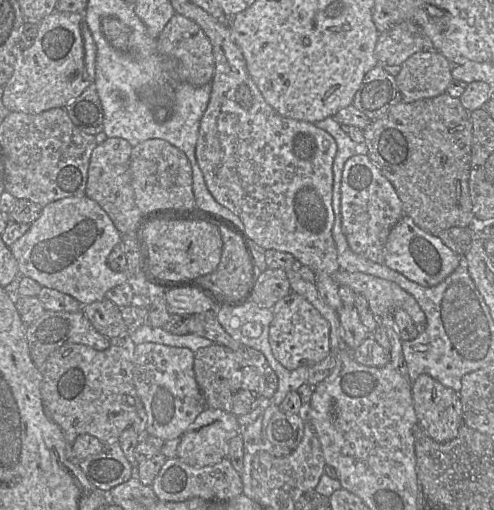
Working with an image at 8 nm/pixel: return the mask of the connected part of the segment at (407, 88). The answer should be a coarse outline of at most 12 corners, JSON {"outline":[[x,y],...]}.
{"outline":[[436,50],[413,54],[396,77],[402,101],[446,93],[452,67]]}

